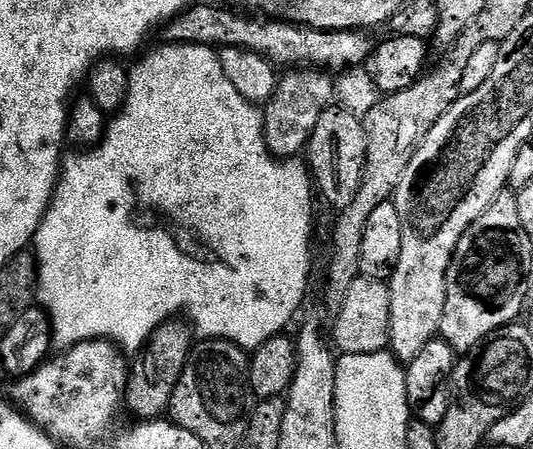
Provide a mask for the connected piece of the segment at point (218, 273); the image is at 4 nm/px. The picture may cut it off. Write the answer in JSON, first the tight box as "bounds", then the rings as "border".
{"bounds":[37,44,315,352],"border":[[[161,44],[158,50],[144,54],[136,59],[138,62],[129,70],[127,100],[108,119],[105,135],[99,145],[91,150],[64,155],[57,191],[53,193],[49,211],[37,230],[37,298],[53,325],[54,347],[68,348],[80,342],[103,338],[120,346],[122,351],[140,352],[145,347],[145,341],[162,322],[184,315],[192,329],[206,339],[233,342],[246,352],[257,351],[265,341],[285,330],[284,326],[296,316],[305,298],[305,289],[309,286],[309,269],[313,266],[315,183],[304,161],[278,160],[269,153],[262,111],[254,103],[239,96],[235,84],[227,80],[220,53],[214,47]]]}

